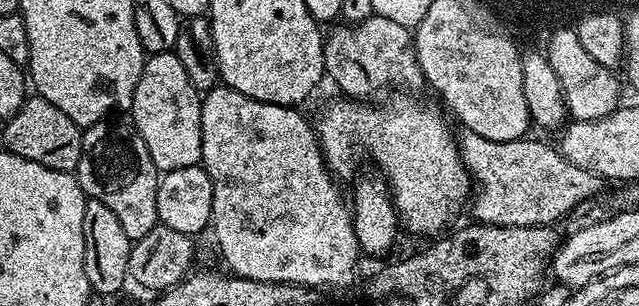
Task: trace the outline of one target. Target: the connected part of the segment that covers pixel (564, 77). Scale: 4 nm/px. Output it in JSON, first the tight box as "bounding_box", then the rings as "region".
{"bounding_box":[547,28,621,121],"region":[[[568,28],[563,33],[547,35],[548,63],[560,85],[564,97],[565,111],[575,121],[598,120],[610,116],[621,105],[620,82],[621,79],[612,75],[613,71],[607,66],[598,64],[586,48],[582,48],[582,40],[578,40],[575,29]]]}

